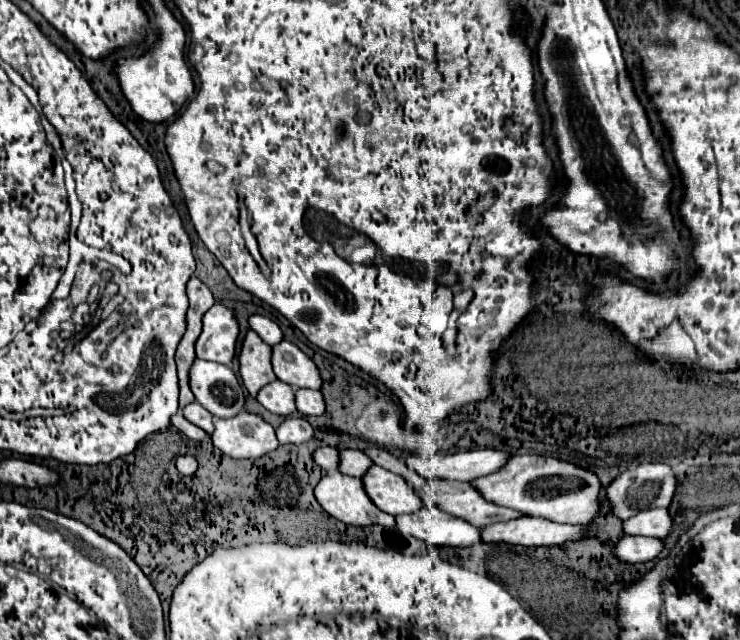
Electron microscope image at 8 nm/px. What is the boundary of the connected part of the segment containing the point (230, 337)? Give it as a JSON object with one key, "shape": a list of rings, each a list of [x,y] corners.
{"shape":[[[215,302],[203,316],[203,330],[195,342],[195,356],[201,360],[231,366],[239,324],[231,310]]]}

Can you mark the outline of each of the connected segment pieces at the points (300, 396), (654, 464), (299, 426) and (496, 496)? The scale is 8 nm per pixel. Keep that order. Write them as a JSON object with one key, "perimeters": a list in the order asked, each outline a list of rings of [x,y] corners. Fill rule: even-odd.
{"perimeters":[[[[297,390],[295,392],[295,406],[297,412],[301,412],[303,416],[321,416],[325,412],[325,402],[319,390]]],[[[652,461],[641,464],[637,468],[627,468],[623,474],[619,474],[605,488],[605,492],[607,492],[607,502],[611,506],[613,516],[617,516],[619,520],[627,520],[641,510],[667,508],[671,504],[675,486],[677,486],[677,478],[675,478],[675,472],[671,470],[671,466],[667,466],[666,463],[660,461]]],[[[289,416],[277,428],[279,444],[303,444],[313,436],[313,426],[303,416]]],[[[513,456],[497,472],[471,480],[469,484],[491,504],[513,508],[523,516],[545,518],[559,524],[587,524],[599,512],[599,478],[575,464],[547,456]]]]}

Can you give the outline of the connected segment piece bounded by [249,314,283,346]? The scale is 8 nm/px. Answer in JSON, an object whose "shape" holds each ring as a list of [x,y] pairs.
{"shape":[[[251,316],[249,318],[249,326],[261,336],[261,340],[263,342],[267,342],[269,346],[273,346],[273,344],[279,344],[279,340],[283,340],[283,334],[281,334],[281,330],[279,330],[279,326],[273,322],[273,320],[269,320],[269,318],[265,318],[265,316]]]}

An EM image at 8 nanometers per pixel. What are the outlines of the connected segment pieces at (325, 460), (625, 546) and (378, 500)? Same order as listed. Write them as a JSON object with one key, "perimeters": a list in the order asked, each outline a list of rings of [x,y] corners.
{"perimeters":[[[[323,446],[323,448],[317,448],[311,456],[313,456],[315,464],[321,466],[323,470],[327,470],[327,472],[335,472],[335,460],[339,460],[339,450],[337,450],[337,448]]],[[[621,536],[613,546],[615,558],[621,562],[649,562],[659,556],[663,550],[663,542],[659,538],[643,538],[643,536]]],[[[371,466],[363,474],[361,482],[373,504],[391,516],[411,514],[423,506],[419,504],[419,496],[407,488],[407,482],[393,472],[387,472],[385,468]]]]}

